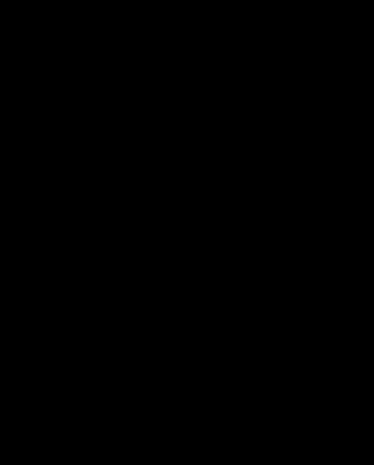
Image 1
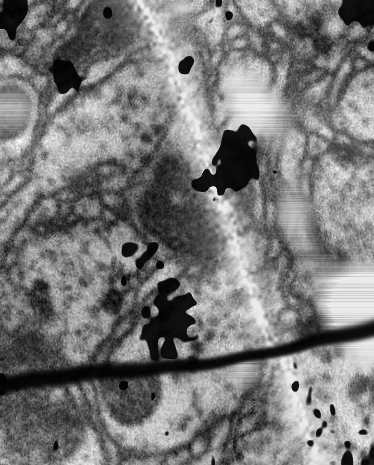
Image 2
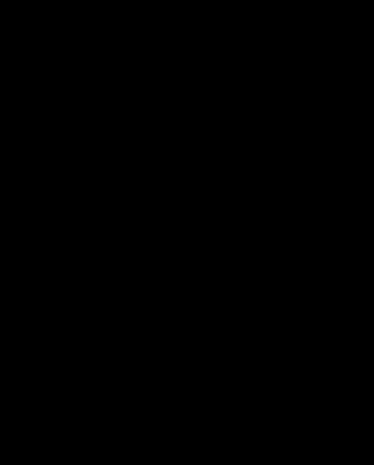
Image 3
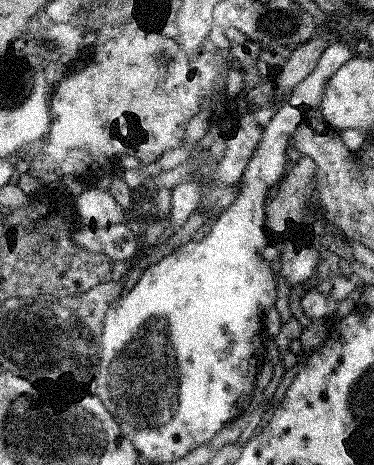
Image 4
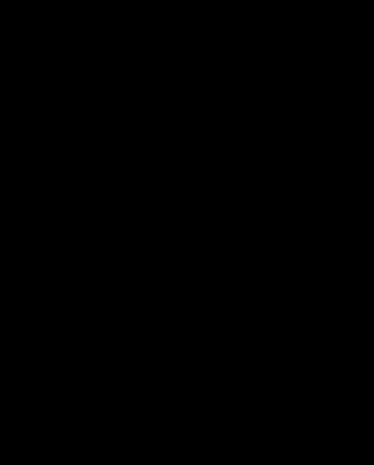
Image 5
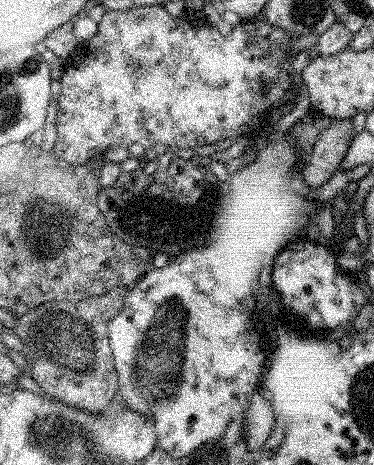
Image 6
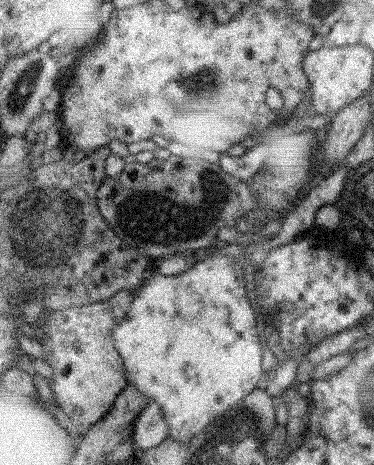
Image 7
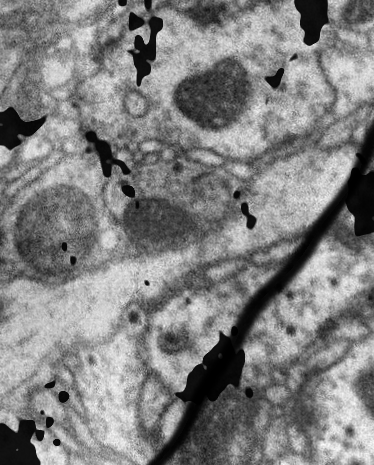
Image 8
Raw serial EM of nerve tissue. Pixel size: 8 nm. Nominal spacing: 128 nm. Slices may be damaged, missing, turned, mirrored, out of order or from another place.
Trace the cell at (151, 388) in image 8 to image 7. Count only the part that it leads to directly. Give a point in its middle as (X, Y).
(109, 443)

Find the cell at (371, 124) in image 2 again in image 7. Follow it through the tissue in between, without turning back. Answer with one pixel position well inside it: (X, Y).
(338, 75)

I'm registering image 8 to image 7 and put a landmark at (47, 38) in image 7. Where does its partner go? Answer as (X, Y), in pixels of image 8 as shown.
(53, 42)

